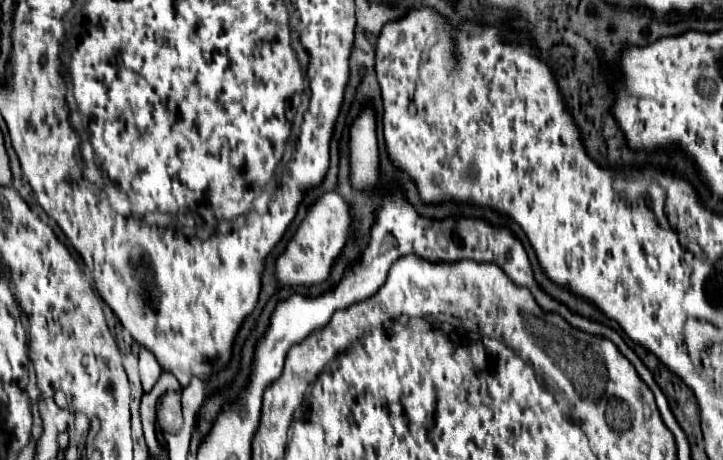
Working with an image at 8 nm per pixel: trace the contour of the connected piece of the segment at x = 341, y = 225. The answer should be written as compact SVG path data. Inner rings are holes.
M325 193L315 205L309 207L309 213L293 239L289 241L285 253L277 259L277 277L283 285L319 285L331 277L335 259L341 255L343 247L353 241L351 235L353 217L349 213L349 203L339 193Z

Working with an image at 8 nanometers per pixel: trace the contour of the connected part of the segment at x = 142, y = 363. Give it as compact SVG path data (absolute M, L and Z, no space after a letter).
M141 349L139 353L139 373L141 373L141 385L143 385L143 391L151 391L151 387L157 383L159 375L161 375L161 367L157 363L157 359L145 349Z

